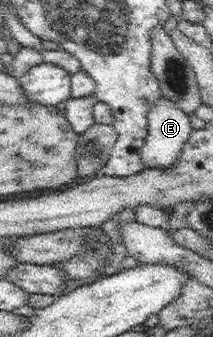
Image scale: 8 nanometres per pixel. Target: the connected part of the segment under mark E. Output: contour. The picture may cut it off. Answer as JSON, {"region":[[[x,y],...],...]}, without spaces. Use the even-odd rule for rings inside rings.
{"region":[[[162,98],[157,106],[153,106],[150,112],[149,136],[144,151],[141,152],[145,166],[148,170],[169,170],[179,162],[184,155],[187,143],[196,132],[193,128],[192,115],[189,115],[179,104],[175,104],[169,98]]]}

